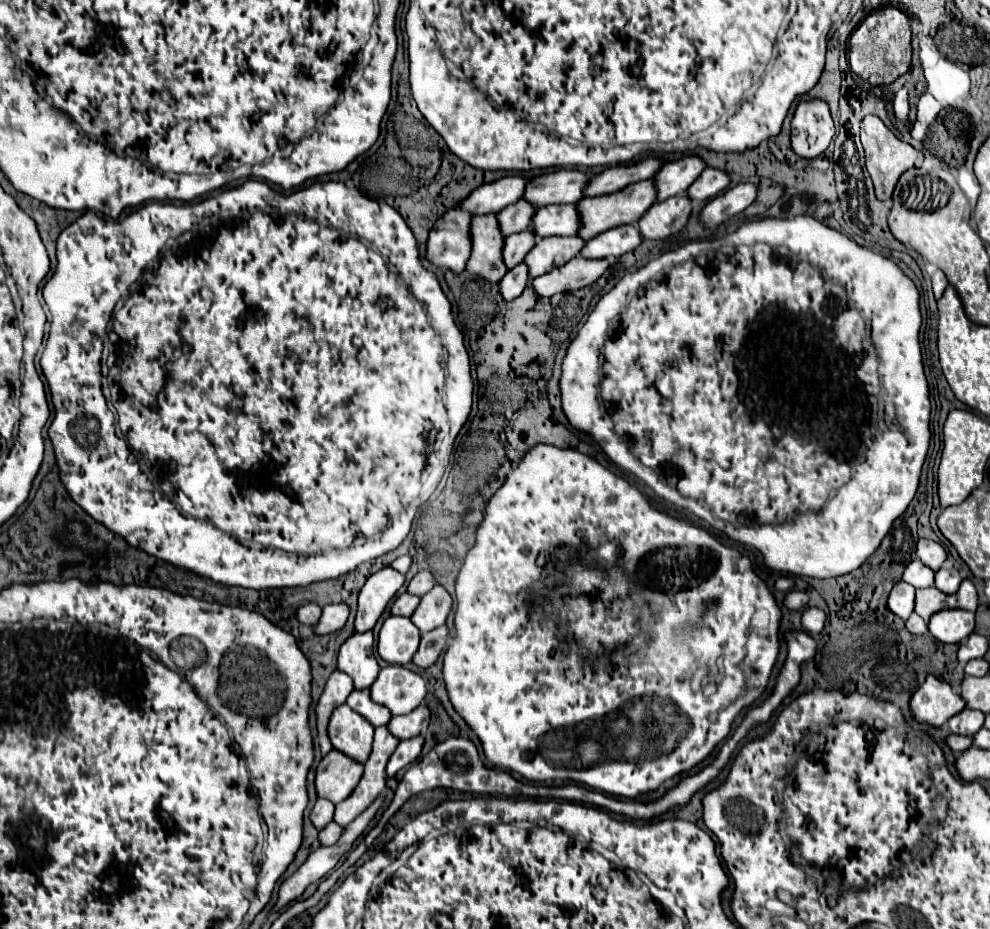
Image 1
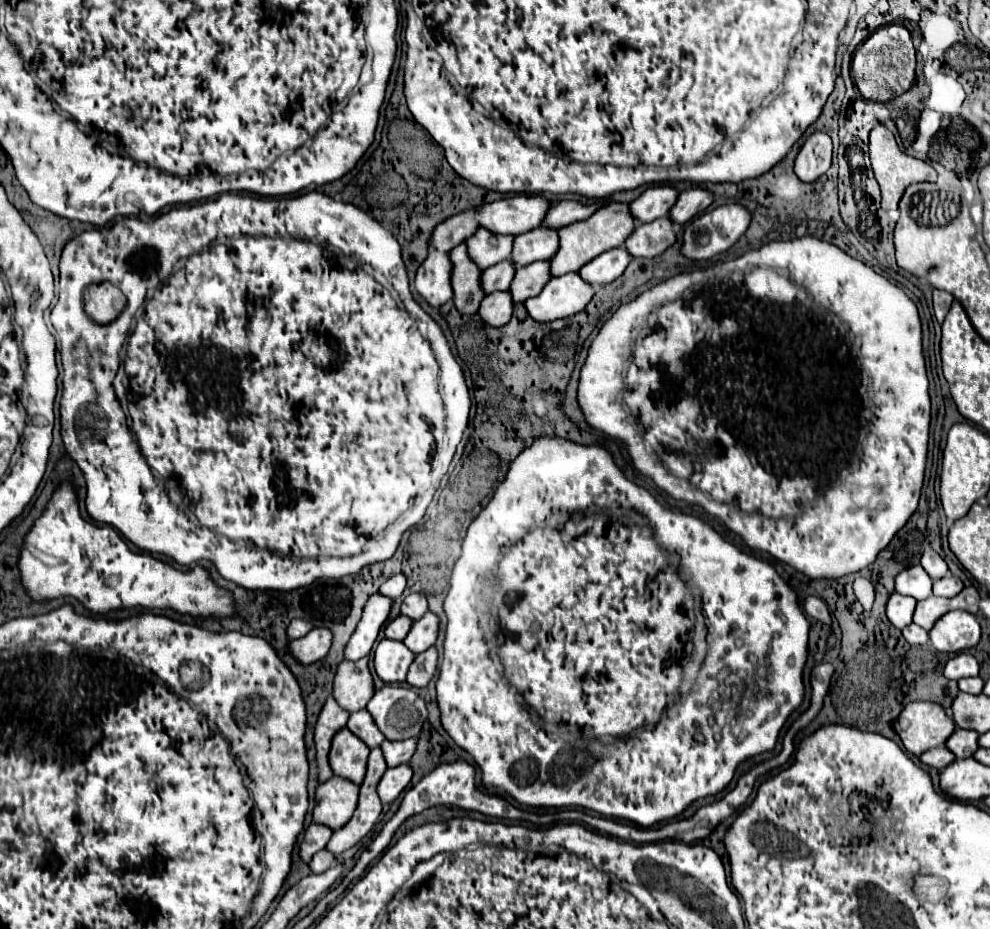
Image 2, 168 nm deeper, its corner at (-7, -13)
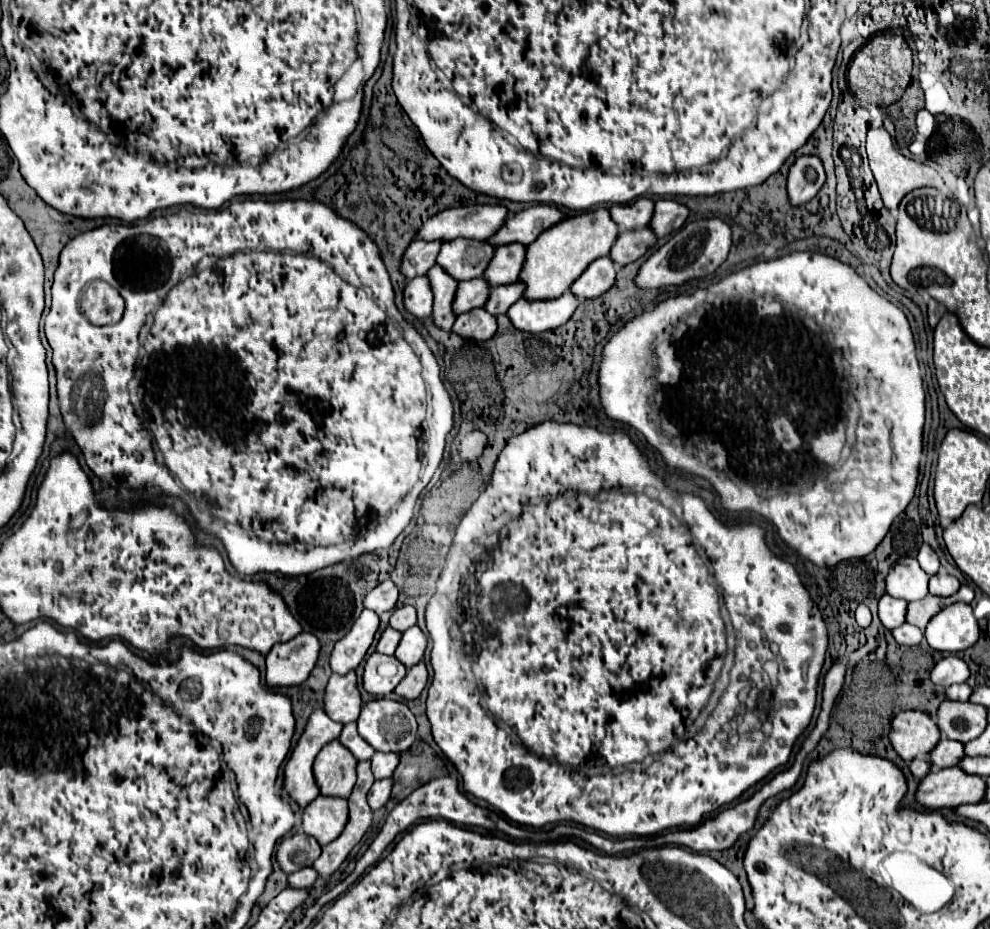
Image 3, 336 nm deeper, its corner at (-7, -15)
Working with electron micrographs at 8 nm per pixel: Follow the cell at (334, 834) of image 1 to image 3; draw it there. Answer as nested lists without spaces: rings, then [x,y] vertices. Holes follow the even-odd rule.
[[[305,867],[305,869],[289,875],[287,881],[289,881],[289,887],[293,887],[293,889],[309,889],[315,883],[315,879],[317,879],[317,871],[311,867]]]

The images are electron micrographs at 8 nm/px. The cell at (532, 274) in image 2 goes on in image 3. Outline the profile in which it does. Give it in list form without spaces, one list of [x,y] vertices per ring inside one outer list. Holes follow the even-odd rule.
[[[523,283],[491,287],[491,289],[489,289],[489,299],[485,301],[483,309],[487,309],[491,315],[501,315],[501,313],[505,313],[517,299],[521,299],[523,289],[525,289]]]

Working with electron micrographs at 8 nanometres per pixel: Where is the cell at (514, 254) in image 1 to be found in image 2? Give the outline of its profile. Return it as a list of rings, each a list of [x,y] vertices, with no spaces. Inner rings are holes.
[[[501,261],[489,269],[485,269],[483,273],[483,289],[485,293],[493,293],[493,291],[507,291],[509,283],[513,281],[513,273],[517,271],[517,267],[513,265],[513,261]]]

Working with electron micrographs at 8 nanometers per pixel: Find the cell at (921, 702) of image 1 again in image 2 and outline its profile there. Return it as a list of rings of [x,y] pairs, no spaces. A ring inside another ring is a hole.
[[[917,701],[901,711],[895,721],[895,731],[907,751],[921,755],[927,749],[943,745],[955,731],[955,725],[953,717],[939,703]]]

